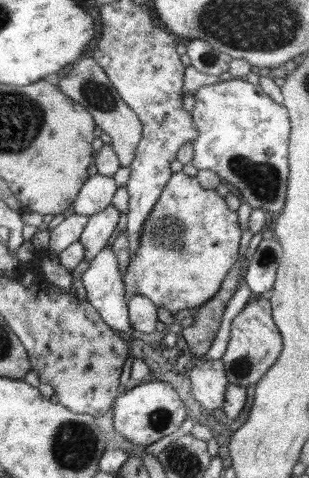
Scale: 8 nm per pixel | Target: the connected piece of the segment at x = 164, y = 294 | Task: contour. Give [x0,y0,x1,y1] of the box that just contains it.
[124,172,242,315]

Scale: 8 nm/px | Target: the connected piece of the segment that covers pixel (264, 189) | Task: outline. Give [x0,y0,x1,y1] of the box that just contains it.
[191,78,291,219]

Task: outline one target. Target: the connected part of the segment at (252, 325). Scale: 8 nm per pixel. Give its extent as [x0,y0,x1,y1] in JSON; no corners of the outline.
[221,299,282,388]

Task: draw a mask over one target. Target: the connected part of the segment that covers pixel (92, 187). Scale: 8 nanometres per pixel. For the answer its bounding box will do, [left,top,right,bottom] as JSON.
[70,173,118,216]

